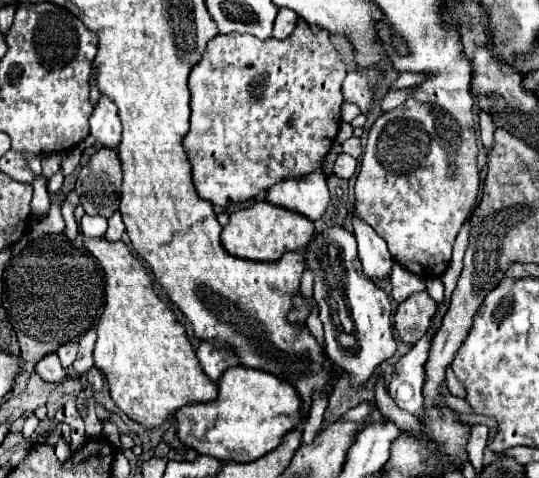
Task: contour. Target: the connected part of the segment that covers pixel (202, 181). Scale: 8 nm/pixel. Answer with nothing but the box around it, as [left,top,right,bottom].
[183,18,347,206]

